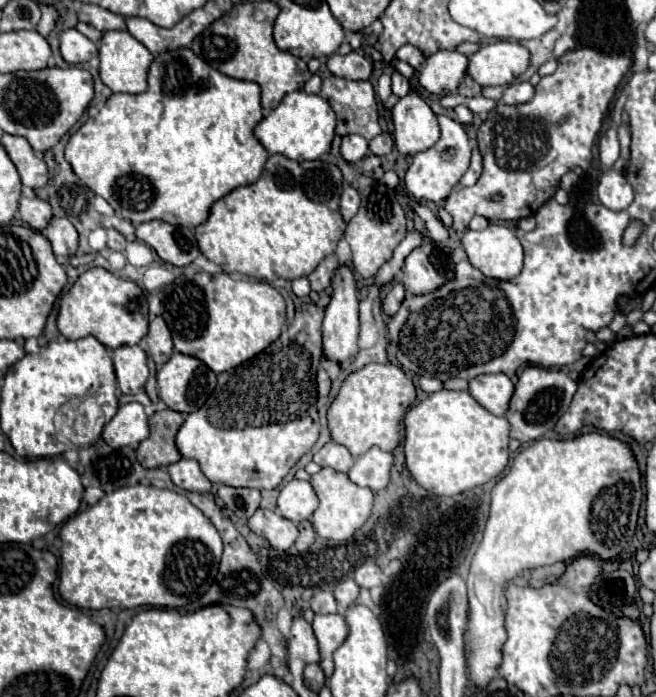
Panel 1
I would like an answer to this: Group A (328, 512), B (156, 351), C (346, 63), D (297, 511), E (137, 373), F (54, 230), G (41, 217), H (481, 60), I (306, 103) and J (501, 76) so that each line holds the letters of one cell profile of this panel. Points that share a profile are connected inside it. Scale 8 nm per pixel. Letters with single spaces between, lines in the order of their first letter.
A
B
C
D
E
F
G
H J
I

